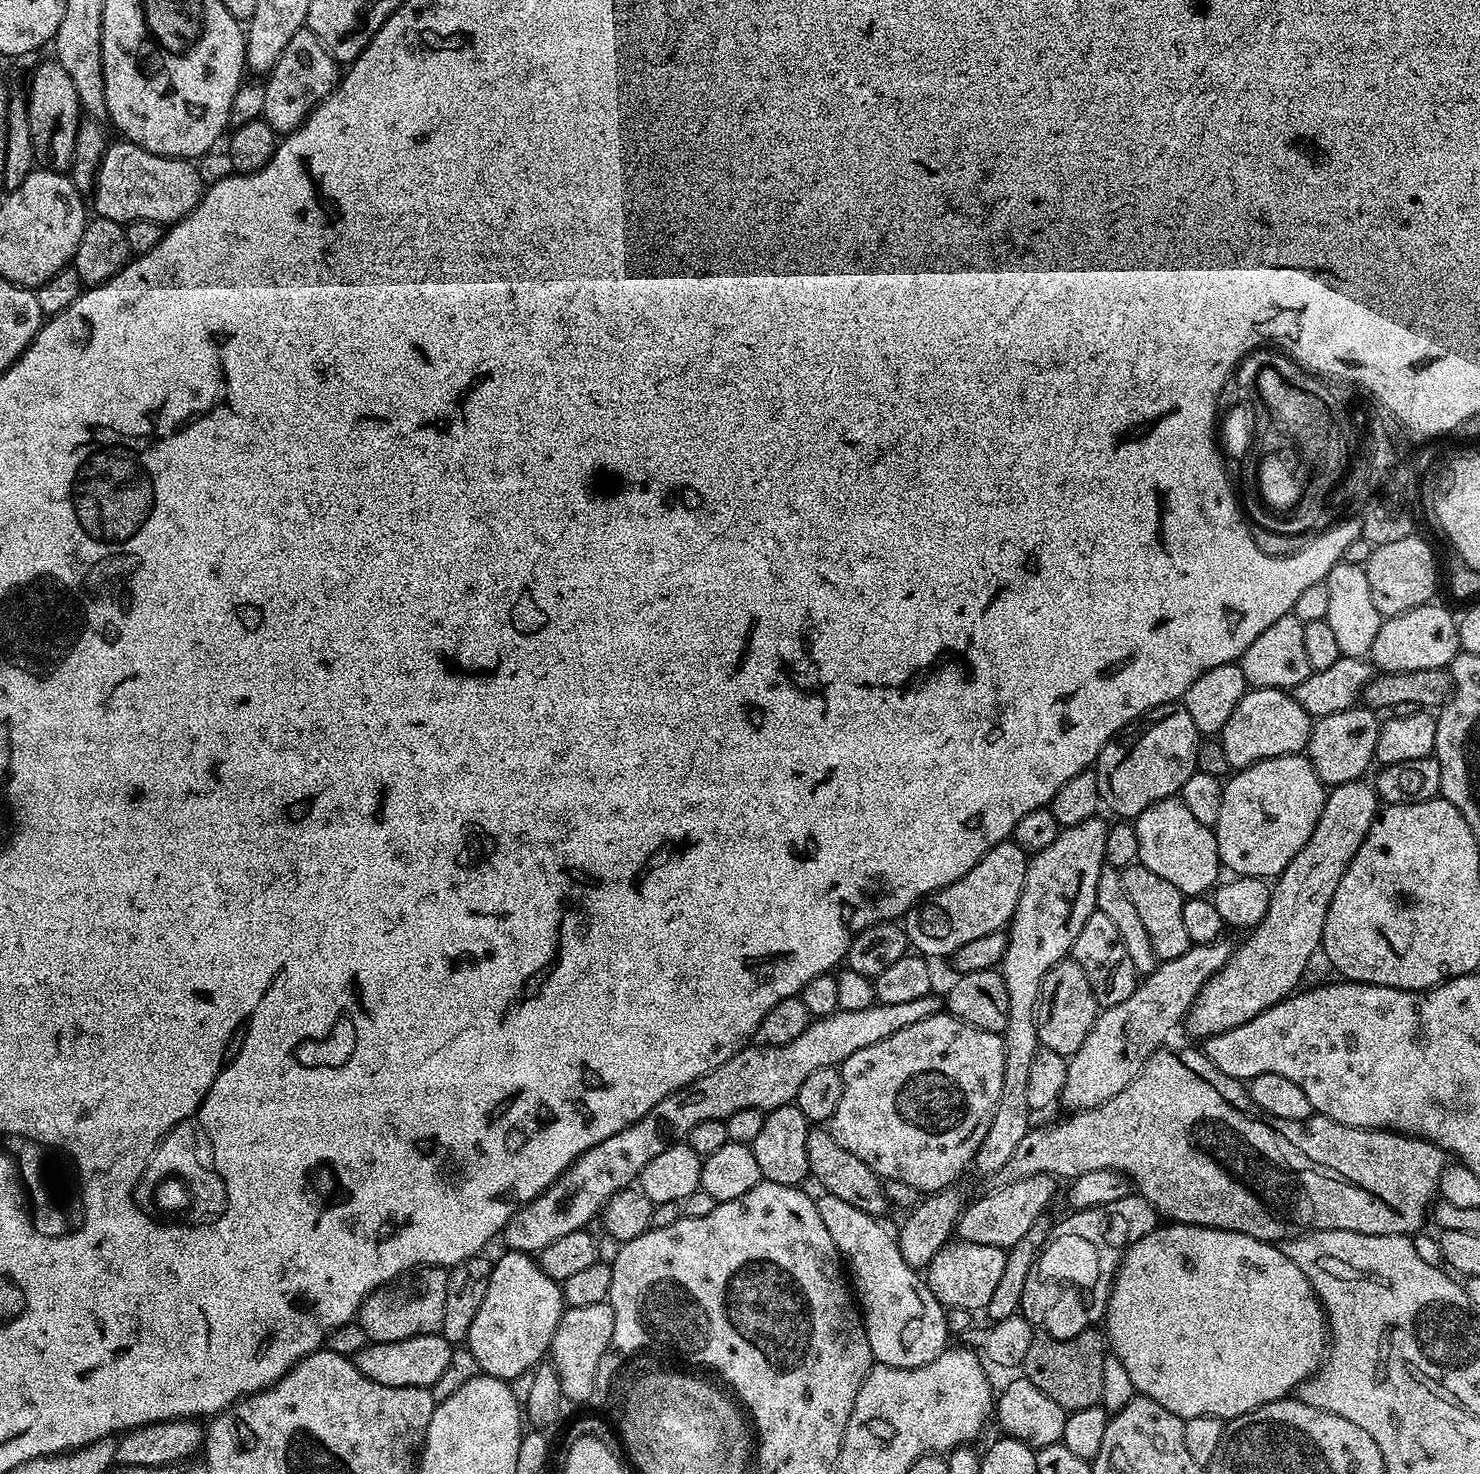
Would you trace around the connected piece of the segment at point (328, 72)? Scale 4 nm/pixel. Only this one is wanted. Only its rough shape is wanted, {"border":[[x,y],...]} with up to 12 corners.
{"border":[[302,30],[267,73],[262,119],[295,132],[338,83]]}

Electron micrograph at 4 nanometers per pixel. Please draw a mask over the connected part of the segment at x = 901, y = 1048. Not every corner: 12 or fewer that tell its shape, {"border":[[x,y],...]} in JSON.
{"border":[[937,1014],[839,1065],[830,1131],[884,1180],[957,1183],[1004,1038]]}

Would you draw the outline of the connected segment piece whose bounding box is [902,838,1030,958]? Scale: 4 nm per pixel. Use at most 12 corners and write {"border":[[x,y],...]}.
{"border":[[1010,838],[904,913],[909,945],[948,958],[1007,929],[1029,853]]}

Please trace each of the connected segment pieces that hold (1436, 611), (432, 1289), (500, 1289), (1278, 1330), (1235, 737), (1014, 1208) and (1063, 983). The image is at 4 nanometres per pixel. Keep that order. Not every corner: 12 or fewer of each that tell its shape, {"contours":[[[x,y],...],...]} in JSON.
{"contours":[[[1439,602],[1387,617],[1370,660],[1381,673],[1447,669],[1457,617]],[[421,1266],[370,1293],[358,1322],[385,1344],[439,1333],[448,1272]],[[529,1253],[495,1257],[466,1346],[516,1382],[549,1355],[563,1287]],[[1175,1222],[1102,1324],[1137,1393],[1227,1422],[1320,1369],[1275,1243]],[[1252,688],[1218,733],[1233,769],[1303,753],[1313,717]],[[1039,1172],[971,1201],[959,1239],[1013,1248],[1045,1215],[1057,1177]],[[1055,964],[1036,1003],[1040,1047],[1070,1058],[1098,1005],[1082,966]]]}

